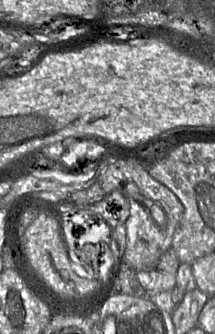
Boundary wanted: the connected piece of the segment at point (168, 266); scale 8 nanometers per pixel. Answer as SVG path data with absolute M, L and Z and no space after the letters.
M171 247L161 255L154 269L136 271L135 275L148 295L172 291L176 285L178 266L179 261Z

